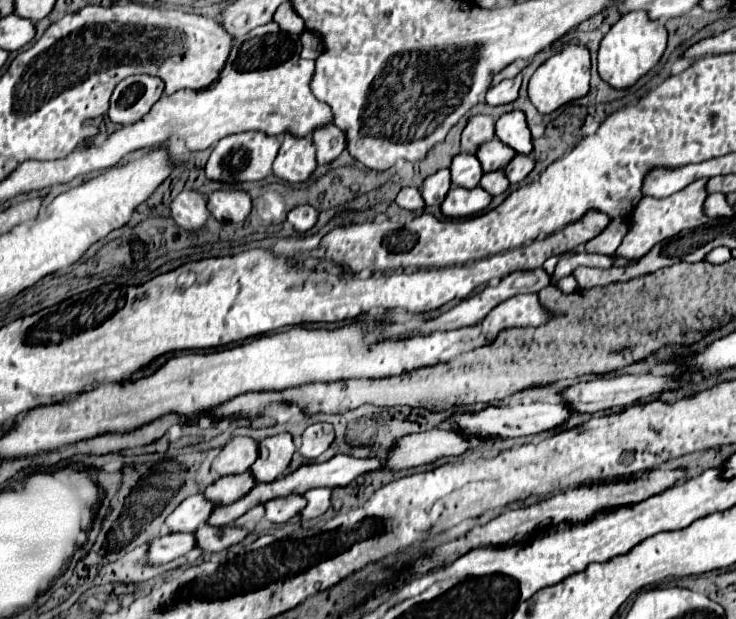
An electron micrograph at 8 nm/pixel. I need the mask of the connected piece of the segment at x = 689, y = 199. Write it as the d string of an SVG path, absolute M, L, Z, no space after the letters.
M697 179L697 181L689 183L687 187L683 187L681 191L677 191L677 193L665 197L665 199L643 197L639 201L639 205L635 207L635 211L631 211L629 231L623 237L615 255L621 255L625 259L637 259L637 257L645 255L645 251L649 251L655 243L659 243L663 239L669 239L683 229L691 229L691 227L699 227L699 225L707 223L707 217L701 211L701 205L707 197L707 181L709 179Z

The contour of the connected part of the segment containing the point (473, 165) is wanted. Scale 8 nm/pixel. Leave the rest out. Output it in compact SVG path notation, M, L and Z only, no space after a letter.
M465 151L453 157L453 163L449 169L451 169L453 185L465 187L465 189L477 187L481 175L483 175L483 169L481 169L481 163L477 161L477 157L469 155Z

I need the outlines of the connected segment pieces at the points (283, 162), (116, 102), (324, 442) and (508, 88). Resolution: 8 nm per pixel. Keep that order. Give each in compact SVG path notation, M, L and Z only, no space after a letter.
M285 133L279 155L273 163L273 173L289 183L301 183L309 179L309 175L317 167L315 151L317 149L313 147L313 141L309 137L295 139L295 135Z
M153 75L125 77L113 91L109 103L109 119L119 125L139 121L163 95L165 83Z
M315 423L309 425L303 433L303 445L299 449L299 453L305 459L315 459L319 457L335 439L335 431L331 423Z
M517 75L513 79L505 79L501 81L499 85L491 87L487 91L487 103L489 105L501 105L501 103L511 103L517 99L519 95L519 87L521 87L521 81L523 81L523 75Z

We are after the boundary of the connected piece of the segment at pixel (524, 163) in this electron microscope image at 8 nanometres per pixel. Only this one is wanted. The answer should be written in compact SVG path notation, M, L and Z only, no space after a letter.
M517 153L507 165L505 165L505 175L507 175L507 179L515 185L515 183L519 183L519 181L523 181L529 173L531 173L531 169L535 167L535 159L531 157L531 155L521 155L521 153Z

